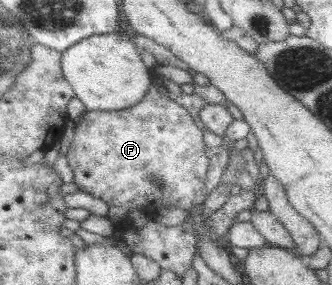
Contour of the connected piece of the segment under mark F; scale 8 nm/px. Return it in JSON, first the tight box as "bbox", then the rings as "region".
{"bbox":[66,84,211,224],"region":[[[155,84],[140,103],[127,111],[86,113],[76,124],[75,137],[70,144],[66,156],[74,174],[74,183],[81,193],[91,194],[108,204],[107,217],[113,224],[128,220],[128,214],[135,209],[140,214],[152,205],[156,211],[171,207],[190,210],[207,201],[205,186],[211,164],[206,154],[205,131],[197,125],[187,107],[170,99]]]}

